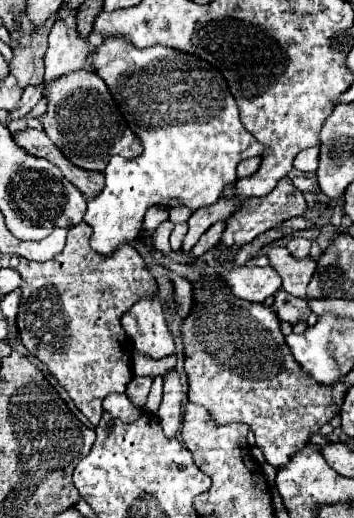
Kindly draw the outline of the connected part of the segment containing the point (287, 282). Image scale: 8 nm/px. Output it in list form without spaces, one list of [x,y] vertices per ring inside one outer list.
[[[270,248],[268,250],[270,264],[278,270],[282,278],[282,290],[304,298],[306,296],[306,286],[316,270],[316,258],[306,256],[298,260],[296,256],[290,254],[288,248]]]

